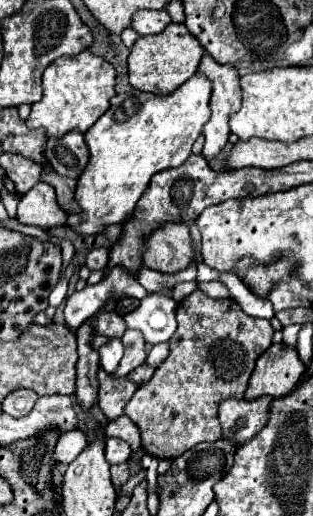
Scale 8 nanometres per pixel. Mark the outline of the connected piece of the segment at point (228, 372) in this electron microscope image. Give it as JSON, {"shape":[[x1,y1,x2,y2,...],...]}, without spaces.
{"shape":[[193,291,179,303,177,323,177,331,169,339,169,357,155,369,155,375,147,383,137,387,135,395,125,407,125,415,141,431,143,451,157,459,175,459,197,443,217,441,221,437,221,425,217,419,219,403,227,397,241,399,245,395,257,357,273,343,273,327,267,319,249,317,233,299,211,299,203,291]]}

